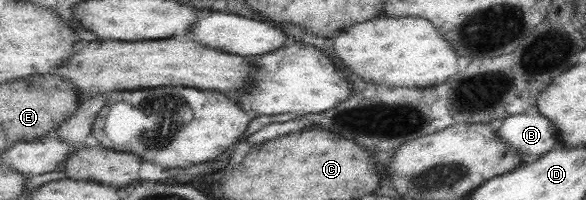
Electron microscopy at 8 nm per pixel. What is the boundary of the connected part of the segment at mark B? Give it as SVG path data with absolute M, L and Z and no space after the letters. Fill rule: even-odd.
M538 111L508 116L497 133L510 149L521 155L523 164L550 153L561 141L556 123Z

